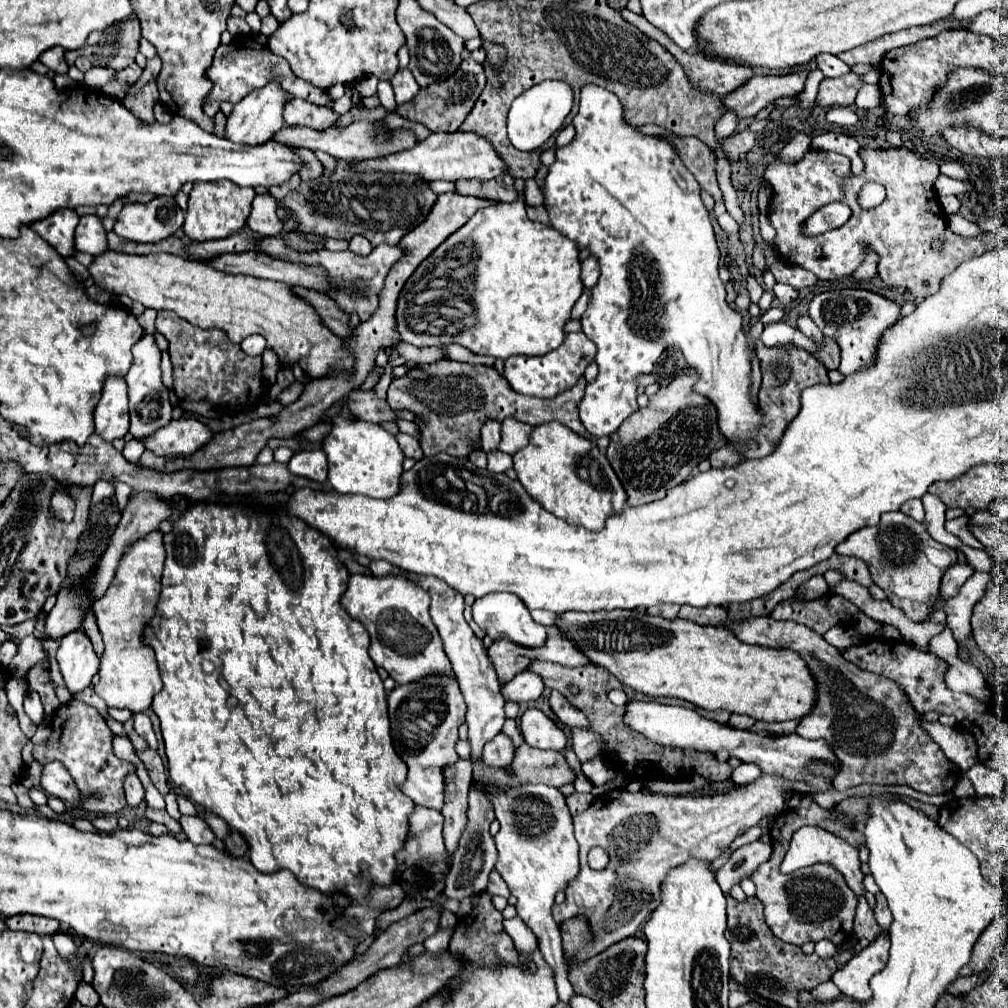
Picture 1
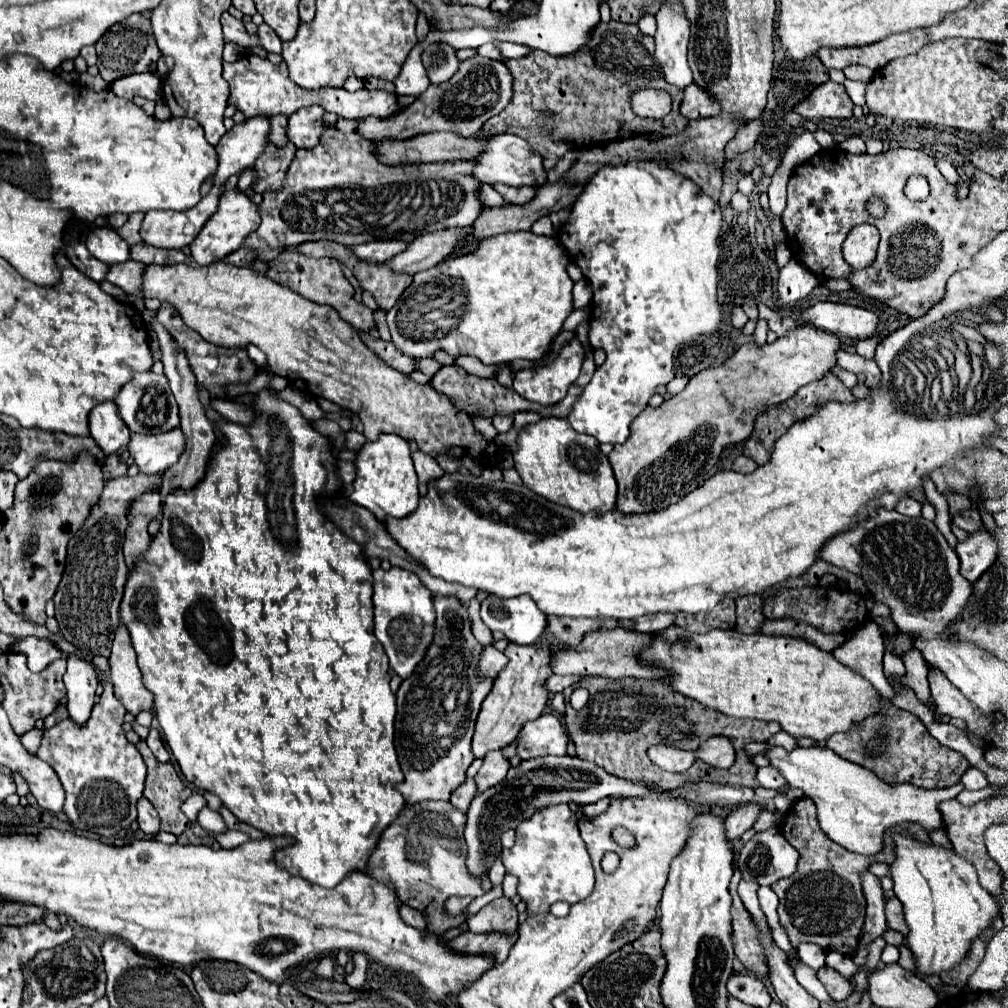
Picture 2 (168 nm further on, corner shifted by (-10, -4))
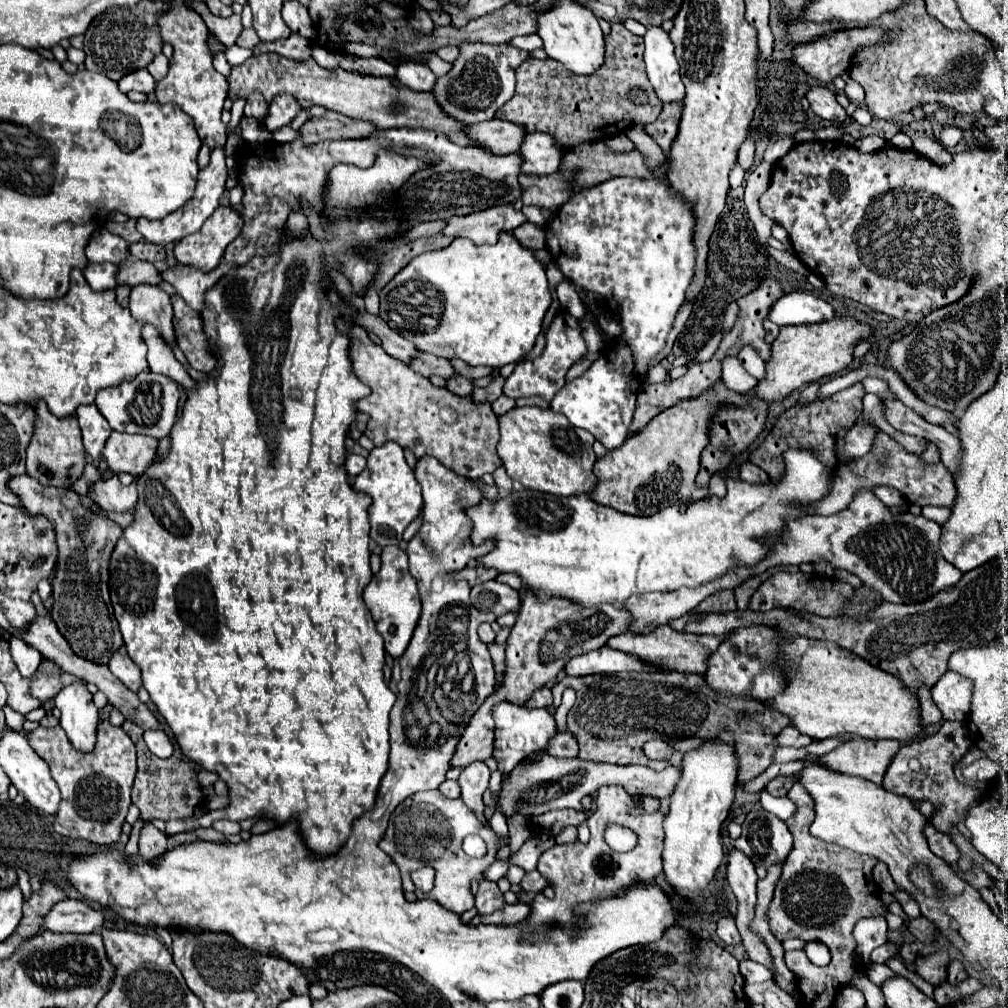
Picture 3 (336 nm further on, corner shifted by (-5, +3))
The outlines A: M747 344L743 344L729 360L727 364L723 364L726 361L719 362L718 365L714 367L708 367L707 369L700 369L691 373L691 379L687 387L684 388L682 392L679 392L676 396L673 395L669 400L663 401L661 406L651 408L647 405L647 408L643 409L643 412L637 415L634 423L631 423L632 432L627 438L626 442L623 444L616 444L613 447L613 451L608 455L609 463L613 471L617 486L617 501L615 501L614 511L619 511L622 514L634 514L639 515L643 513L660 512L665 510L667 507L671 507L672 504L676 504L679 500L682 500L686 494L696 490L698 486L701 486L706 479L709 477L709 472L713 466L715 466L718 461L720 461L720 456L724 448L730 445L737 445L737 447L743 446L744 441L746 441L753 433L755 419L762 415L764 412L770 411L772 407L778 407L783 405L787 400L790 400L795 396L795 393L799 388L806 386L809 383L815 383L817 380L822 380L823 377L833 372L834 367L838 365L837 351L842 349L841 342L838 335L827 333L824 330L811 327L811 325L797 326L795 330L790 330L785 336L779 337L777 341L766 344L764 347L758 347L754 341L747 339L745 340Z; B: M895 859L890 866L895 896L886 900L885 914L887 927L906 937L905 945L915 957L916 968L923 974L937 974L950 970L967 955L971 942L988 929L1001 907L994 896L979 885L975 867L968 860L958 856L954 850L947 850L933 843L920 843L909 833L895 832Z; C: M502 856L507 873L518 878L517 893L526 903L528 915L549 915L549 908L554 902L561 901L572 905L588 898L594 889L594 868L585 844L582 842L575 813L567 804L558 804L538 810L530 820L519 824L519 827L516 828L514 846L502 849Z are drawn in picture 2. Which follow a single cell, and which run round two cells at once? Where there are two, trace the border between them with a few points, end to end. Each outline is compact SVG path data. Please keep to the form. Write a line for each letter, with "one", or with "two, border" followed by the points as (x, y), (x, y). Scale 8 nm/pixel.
A: one
B: two, border (895, 895), (902, 905), (904, 920), (908, 926), (906, 937)
C: one

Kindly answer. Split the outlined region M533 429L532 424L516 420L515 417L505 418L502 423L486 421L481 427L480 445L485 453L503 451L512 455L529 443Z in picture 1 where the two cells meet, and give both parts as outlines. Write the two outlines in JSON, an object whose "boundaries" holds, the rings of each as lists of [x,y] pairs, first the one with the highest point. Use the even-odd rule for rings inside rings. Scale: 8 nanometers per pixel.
{"boundaries":[[[[515,417],[505,418],[501,423],[502,439],[499,444],[499,451],[511,455],[515,454],[529,443],[533,429],[532,424],[516,420]]],[[[496,420],[486,421],[481,427],[482,450],[485,453],[498,452],[501,439],[501,423]]]]}

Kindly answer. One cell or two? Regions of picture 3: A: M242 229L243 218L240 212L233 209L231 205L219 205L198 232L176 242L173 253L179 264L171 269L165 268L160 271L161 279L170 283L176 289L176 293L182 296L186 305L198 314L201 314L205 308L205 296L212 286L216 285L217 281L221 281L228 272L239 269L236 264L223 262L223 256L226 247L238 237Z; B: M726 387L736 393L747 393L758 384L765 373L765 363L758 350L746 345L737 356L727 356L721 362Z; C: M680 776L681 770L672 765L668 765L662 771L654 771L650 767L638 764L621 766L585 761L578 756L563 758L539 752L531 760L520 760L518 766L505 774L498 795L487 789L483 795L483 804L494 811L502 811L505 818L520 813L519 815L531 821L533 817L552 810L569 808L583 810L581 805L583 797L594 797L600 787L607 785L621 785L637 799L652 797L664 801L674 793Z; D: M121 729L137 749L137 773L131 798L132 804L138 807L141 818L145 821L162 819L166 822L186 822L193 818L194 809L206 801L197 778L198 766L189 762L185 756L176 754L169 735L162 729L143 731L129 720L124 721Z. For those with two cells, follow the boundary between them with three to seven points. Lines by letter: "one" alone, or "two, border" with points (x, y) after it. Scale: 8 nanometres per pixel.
A: two, border (222, 262), (207, 272), (190, 264), (179, 264)
B: two, border (737, 355), (741, 366), (757, 380)
C: one
D: two, border (143, 731), (143, 741), (147, 748), (157, 757), (167, 758), (176, 754)

